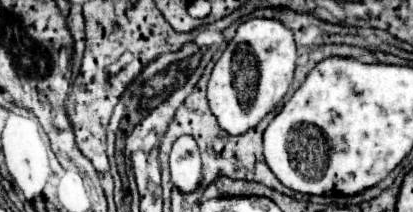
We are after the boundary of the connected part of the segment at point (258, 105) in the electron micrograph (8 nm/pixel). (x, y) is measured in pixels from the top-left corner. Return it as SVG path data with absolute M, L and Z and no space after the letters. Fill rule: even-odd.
M254 17L250 21L244 21L238 25L236 35L230 39L226 51L216 61L210 81L208 81L208 103L212 113L216 115L220 127L228 131L230 135L246 133L246 129L252 129L258 125L258 121L268 115L286 95L290 89L292 77L296 67L296 43L294 33L290 27L286 27L278 19L266 19L266 17Z

